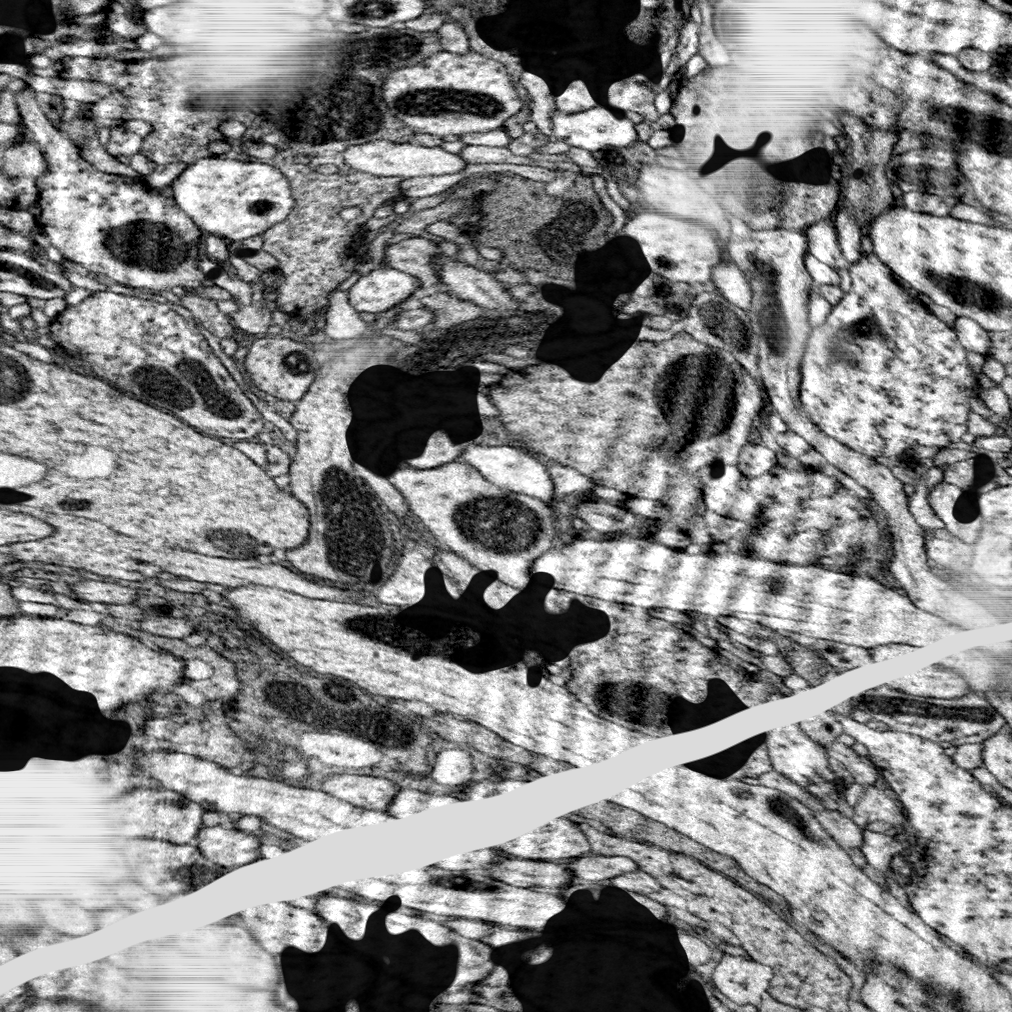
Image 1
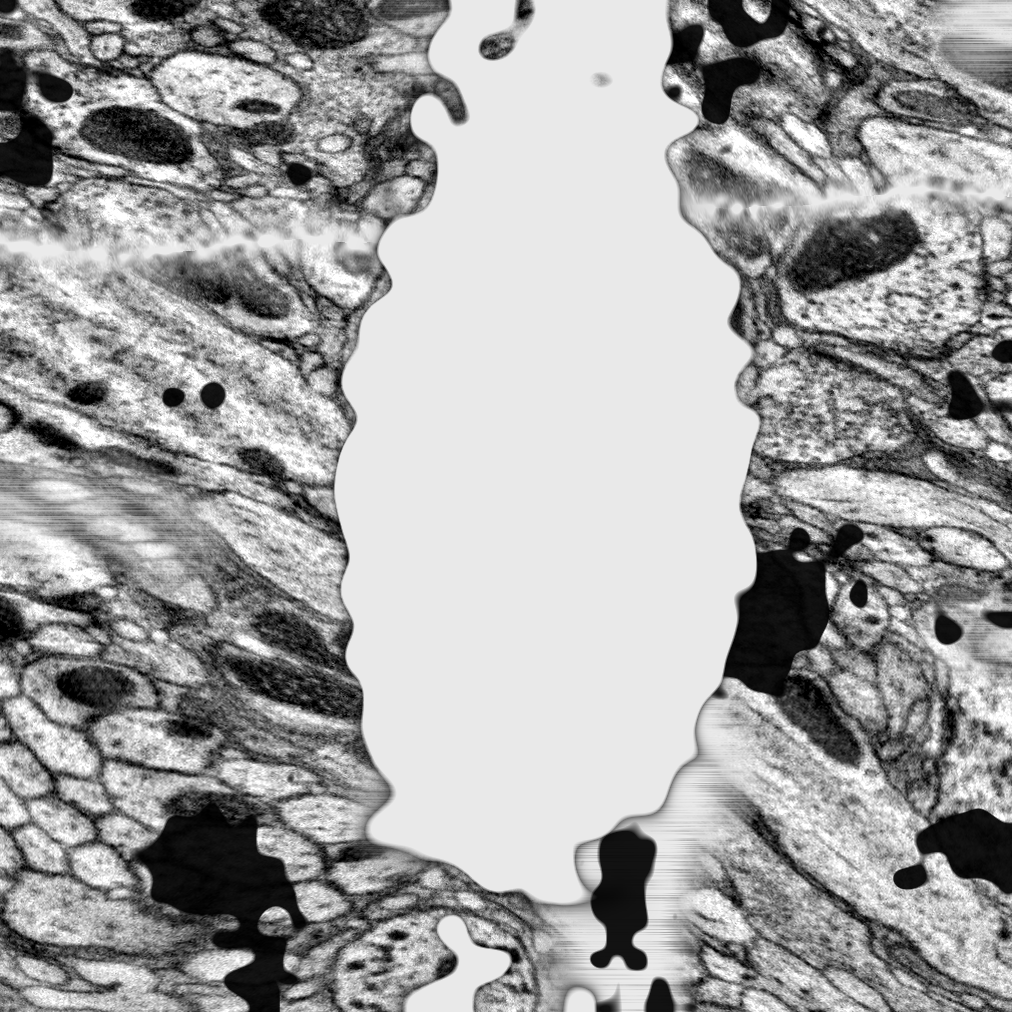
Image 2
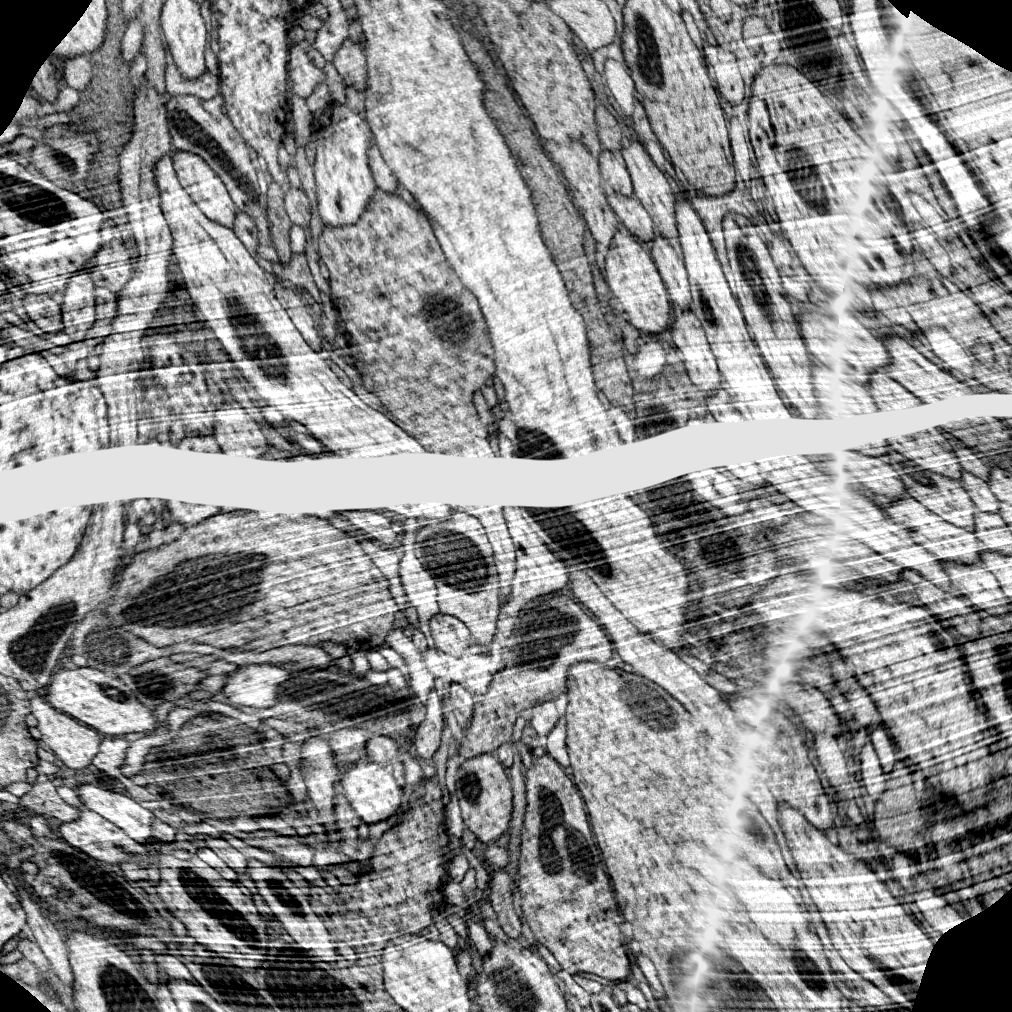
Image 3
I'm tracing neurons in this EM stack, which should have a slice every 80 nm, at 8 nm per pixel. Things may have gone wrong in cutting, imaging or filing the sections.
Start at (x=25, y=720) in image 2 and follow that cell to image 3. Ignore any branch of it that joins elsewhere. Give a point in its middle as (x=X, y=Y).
(x=1004, y=567)

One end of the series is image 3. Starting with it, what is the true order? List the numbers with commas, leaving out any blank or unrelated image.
3, 1, 2

